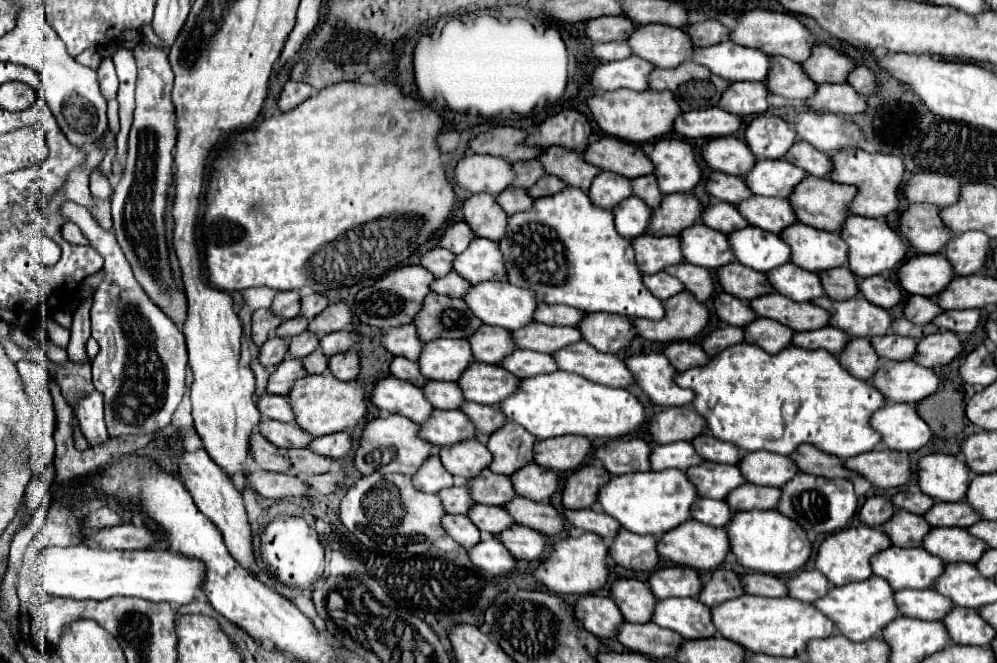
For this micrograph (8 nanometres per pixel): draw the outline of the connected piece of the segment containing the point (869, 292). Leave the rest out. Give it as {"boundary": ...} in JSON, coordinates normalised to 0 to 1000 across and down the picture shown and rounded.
{"boundary":[[[886,416],[868,419],[866,425],[862,425],[862,437],[872,456],[884,465],[896,465],[906,452],[904,434],[898,425],[894,425],[894,419],[886,419]]]}

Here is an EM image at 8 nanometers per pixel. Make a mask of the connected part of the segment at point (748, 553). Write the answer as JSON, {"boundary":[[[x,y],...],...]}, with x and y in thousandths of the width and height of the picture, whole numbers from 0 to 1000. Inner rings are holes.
{"boundary":[[[753,769],[753,772],[737,772],[737,781],[727,793],[731,802],[733,833],[739,839],[739,848],[751,860],[791,869],[801,863],[813,839],[813,817],[809,802],[797,790],[797,784],[789,784],[779,769]]]}

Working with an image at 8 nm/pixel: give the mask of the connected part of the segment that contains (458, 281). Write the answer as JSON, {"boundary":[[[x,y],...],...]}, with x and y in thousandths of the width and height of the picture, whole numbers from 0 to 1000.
{"boundary":[[[452,410],[452,416],[446,419],[438,419],[432,428],[432,437],[436,437],[438,443],[448,443],[448,446],[456,446],[456,449],[464,449],[470,440],[470,428],[468,422],[464,422],[464,416],[460,416],[458,410]]]}

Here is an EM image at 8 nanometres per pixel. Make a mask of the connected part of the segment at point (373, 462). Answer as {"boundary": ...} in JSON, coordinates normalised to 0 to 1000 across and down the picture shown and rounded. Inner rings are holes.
{"boundary":[[[392,624],[388,630],[376,630],[372,637],[368,637],[366,649],[364,649],[364,664],[362,673],[356,682],[356,703],[358,709],[368,718],[374,712],[380,715],[390,715],[390,712],[400,712],[400,715],[408,715],[414,718],[420,709],[420,700],[424,700],[424,694],[428,694],[428,688],[432,688],[432,682],[440,682],[440,676],[428,664],[424,664],[420,658],[420,640],[408,633],[406,627],[400,624]]]}

